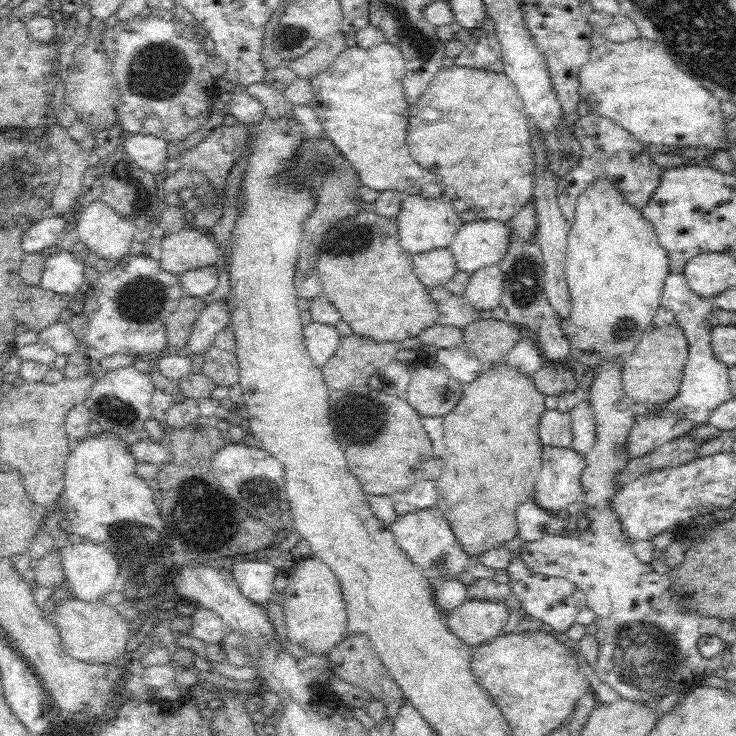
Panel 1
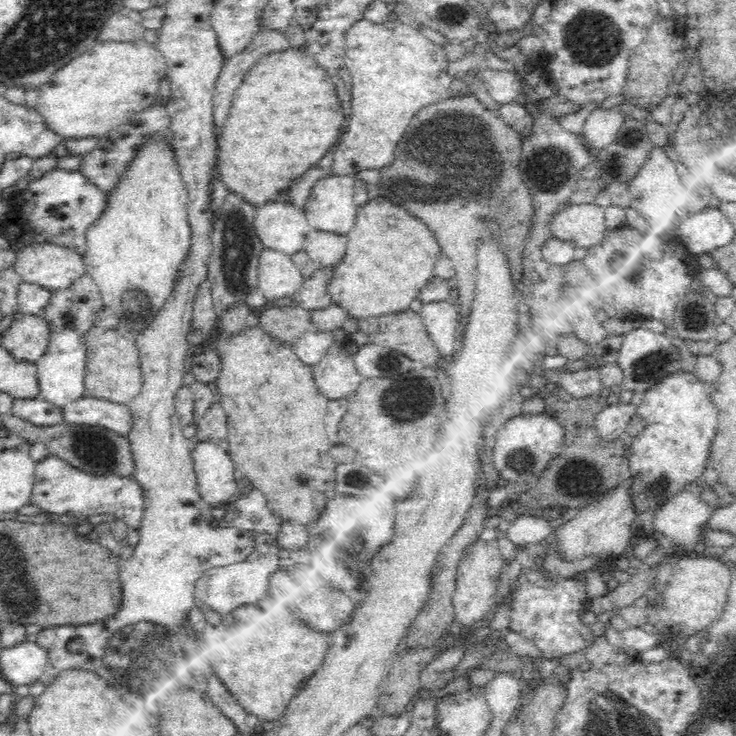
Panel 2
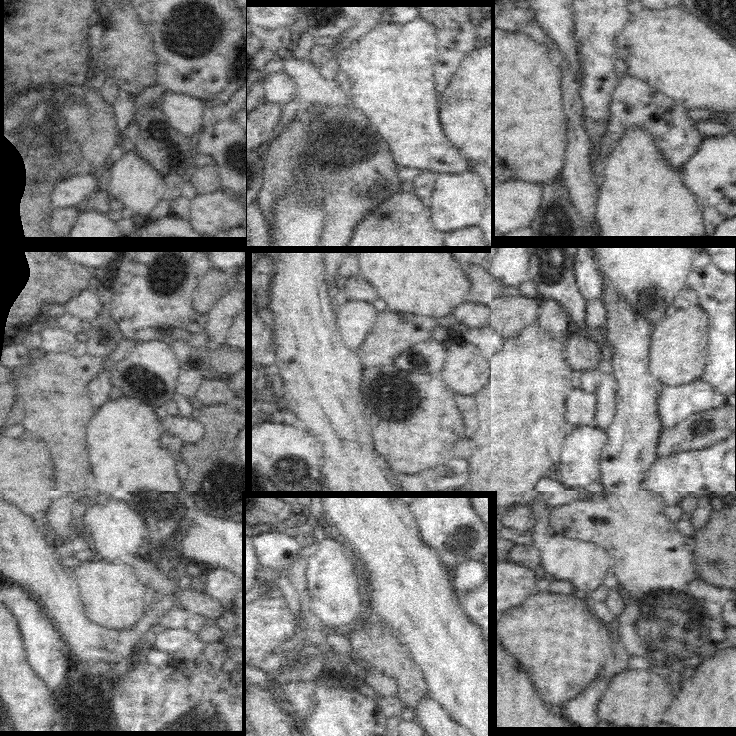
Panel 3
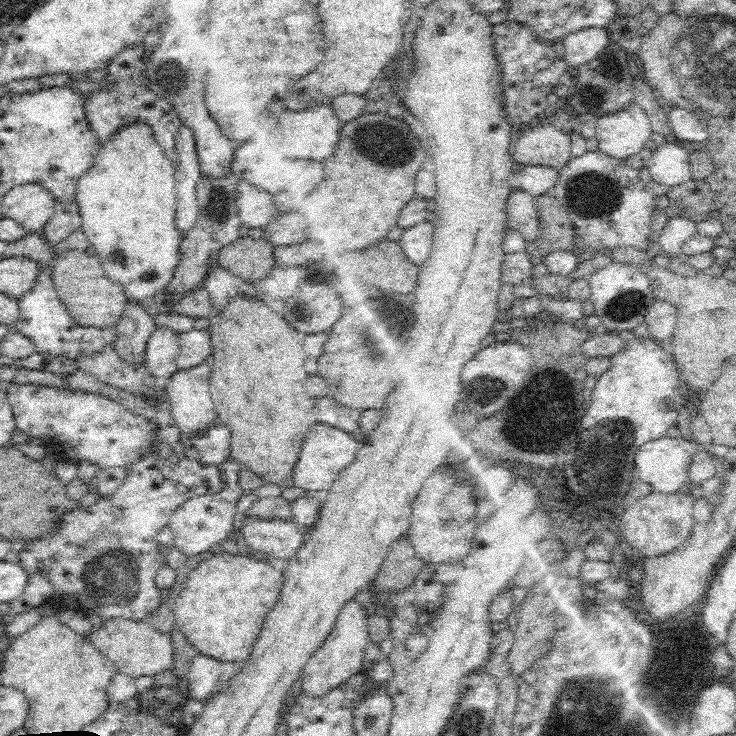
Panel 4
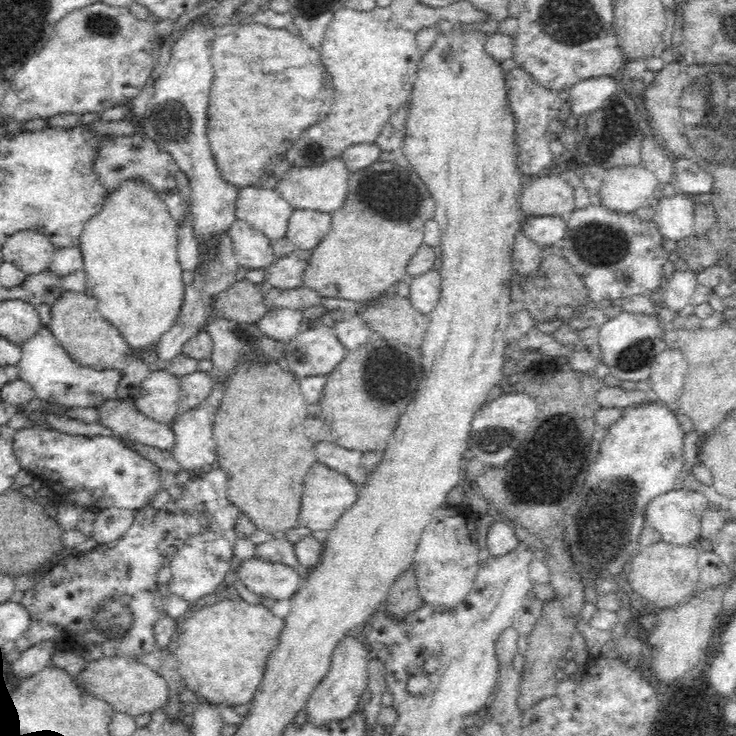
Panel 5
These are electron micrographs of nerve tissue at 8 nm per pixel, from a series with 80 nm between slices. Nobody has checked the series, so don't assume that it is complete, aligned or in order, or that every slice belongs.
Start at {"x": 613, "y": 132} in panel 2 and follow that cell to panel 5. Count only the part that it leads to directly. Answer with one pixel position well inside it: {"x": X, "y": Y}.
{"x": 587, "y": 97}

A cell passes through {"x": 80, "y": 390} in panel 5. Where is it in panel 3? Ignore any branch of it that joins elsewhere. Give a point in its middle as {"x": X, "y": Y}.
{"x": 730, "y": 355}

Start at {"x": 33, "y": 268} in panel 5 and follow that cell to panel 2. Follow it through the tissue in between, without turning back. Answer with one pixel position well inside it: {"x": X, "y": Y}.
{"x": 46, "y": 264}

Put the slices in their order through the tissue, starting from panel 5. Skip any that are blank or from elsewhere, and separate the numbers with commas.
5, 4, 1, 3, 2

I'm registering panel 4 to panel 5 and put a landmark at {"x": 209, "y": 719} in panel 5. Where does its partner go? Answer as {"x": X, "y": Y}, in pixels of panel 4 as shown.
{"x": 208, "y": 676}

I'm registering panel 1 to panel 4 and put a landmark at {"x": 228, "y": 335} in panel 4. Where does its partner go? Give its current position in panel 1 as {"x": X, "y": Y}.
{"x": 518, "y": 414}

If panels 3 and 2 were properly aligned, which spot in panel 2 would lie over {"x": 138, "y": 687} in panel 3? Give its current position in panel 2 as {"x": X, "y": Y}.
{"x": 673, "y": 684}

